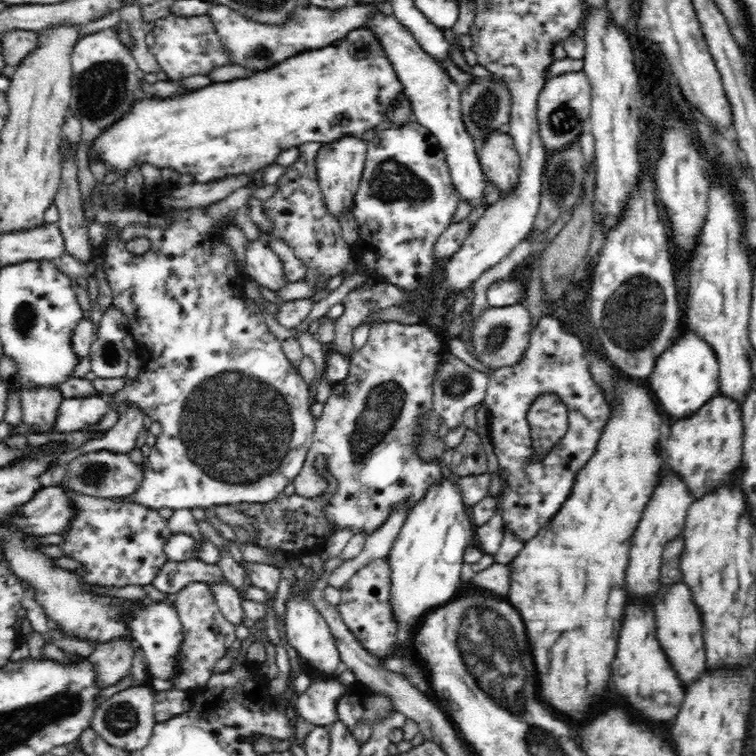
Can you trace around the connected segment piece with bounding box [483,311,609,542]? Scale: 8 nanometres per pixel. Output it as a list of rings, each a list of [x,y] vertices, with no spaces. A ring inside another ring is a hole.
[[[544,311],[538,324],[531,332],[529,345],[523,352],[523,357],[516,364],[504,365],[497,368],[489,376],[486,394],[483,398],[488,407],[490,417],[490,439],[495,455],[498,457],[500,468],[508,470],[506,473],[507,486],[502,490],[502,515],[506,530],[510,530],[518,539],[526,542],[548,524],[556,512],[560,510],[573,486],[575,474],[588,462],[589,457],[600,438],[601,429],[604,428],[609,416],[608,400],[603,389],[596,383],[591,375],[588,357],[584,355],[584,345],[572,333],[562,330],[562,323],[556,317]],[[542,393],[556,393],[568,409],[568,430],[565,436],[540,460],[533,460],[533,446],[526,413],[534,399]]]

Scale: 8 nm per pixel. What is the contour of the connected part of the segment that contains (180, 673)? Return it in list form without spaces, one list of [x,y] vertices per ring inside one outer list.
[[[190,582],[188,585],[184,585],[184,588],[181,588],[174,595],[174,601],[181,623],[182,641],[176,654],[173,654],[173,672],[170,674],[169,680],[171,680],[176,689],[193,691],[206,684],[206,681],[213,675],[216,662],[230,650],[230,645],[237,638],[235,634],[236,625],[224,616],[216,604],[213,594],[204,582]]]

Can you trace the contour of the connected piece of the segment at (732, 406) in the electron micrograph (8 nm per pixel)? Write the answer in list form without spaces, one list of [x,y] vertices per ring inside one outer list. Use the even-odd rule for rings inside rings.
[[[718,391],[696,412],[681,417],[672,424],[670,438],[666,444],[670,470],[676,470],[691,489],[695,500],[709,493],[741,464],[743,460],[743,434],[741,404],[734,397]]]

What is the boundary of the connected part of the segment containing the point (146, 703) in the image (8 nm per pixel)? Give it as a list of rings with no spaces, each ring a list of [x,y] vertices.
[[[148,684],[136,685],[112,695],[103,702],[92,716],[90,727],[108,744],[122,749],[125,752],[136,754],[142,750],[151,737],[154,718],[155,691]]]

